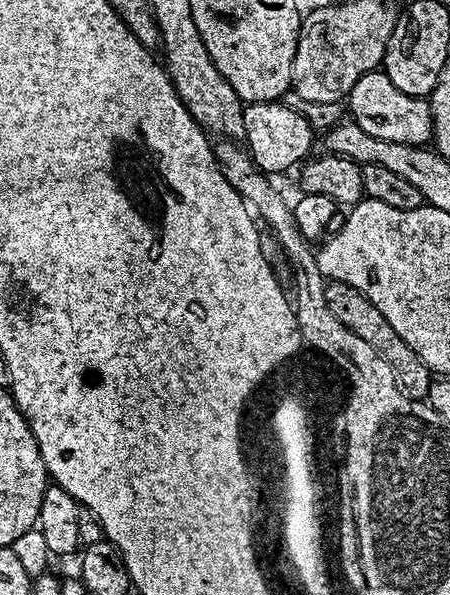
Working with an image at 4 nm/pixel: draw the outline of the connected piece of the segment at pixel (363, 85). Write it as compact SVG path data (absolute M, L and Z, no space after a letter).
M376 70L357 78L357 86L353 86L351 93L345 97L346 104L348 110L351 111L350 119L353 123L361 126L365 134L373 134L373 138L385 138L385 142L401 142L416 146L426 145L432 139L430 103L422 96L401 94L401 90L397 90L397 86L389 82L389 78L382 70Z

